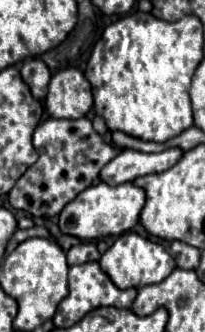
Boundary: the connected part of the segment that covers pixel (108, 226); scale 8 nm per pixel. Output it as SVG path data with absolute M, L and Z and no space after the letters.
M97 183L87 187L85 191L81 191L81 195L77 195L73 201L69 201L63 211L59 213L59 229L65 235L73 235L85 241L93 241L93 239L103 239L103 237L111 237L111 235L121 235L125 231L129 231L137 219L139 213L145 205L145 191L135 187L133 183L123 183L123 185L107 185L107 183Z

